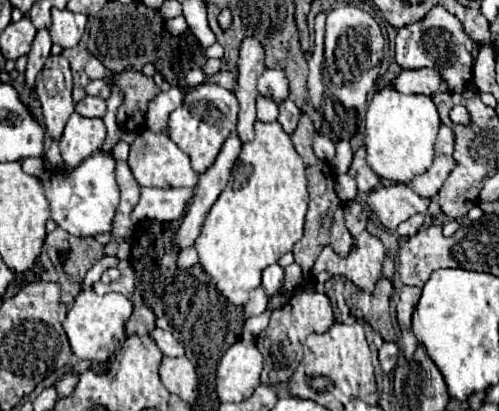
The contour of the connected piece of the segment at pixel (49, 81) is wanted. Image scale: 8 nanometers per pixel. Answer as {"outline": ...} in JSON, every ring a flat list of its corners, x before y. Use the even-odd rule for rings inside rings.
{"outline":[[50,55,42,69,42,89,36,89,50,139,60,139,68,117,74,113,70,65,62,55]]}

